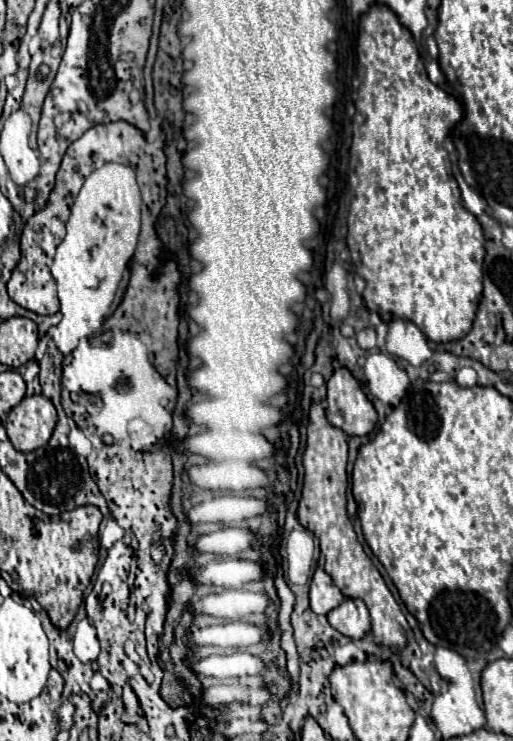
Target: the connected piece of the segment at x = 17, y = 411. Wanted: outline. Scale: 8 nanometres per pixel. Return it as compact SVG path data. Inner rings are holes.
M43 395L25 397L7 415L7 435L17 451L35 451L45 445L55 429L57 411Z

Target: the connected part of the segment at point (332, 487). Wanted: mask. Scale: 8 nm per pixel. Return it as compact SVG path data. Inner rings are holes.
M311 403L309 423L307 423L307 447L303 453L303 493L297 507L299 523L309 529L321 545L321 555L325 557L325 571L337 583L345 597L359 597L365 601L371 623L373 637L381 645L405 647L407 643L407 623L401 607L395 603L391 591L385 587L381 573L373 567L373 561L365 555L357 535L347 519L347 437L341 429L333 427L321 403Z

